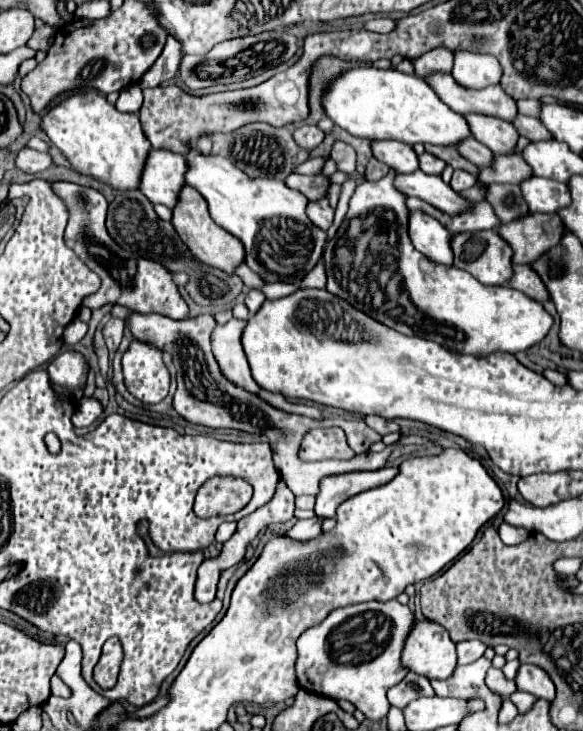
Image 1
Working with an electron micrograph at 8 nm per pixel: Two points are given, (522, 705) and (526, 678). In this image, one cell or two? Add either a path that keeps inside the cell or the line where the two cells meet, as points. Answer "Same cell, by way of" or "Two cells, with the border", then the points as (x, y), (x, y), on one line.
Two cells, with the border (517, 691), (534, 694), (538, 699)

